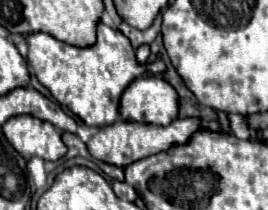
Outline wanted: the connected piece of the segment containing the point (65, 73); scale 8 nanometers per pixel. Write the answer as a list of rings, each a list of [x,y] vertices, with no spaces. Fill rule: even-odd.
[[[98,24],[98,40],[94,46],[88,48],[70,46],[44,32],[30,34],[26,40],[28,64],[40,84],[50,90],[50,94],[60,106],[66,106],[84,124],[96,128],[114,124],[120,118],[120,96],[134,78],[142,76],[146,71],[151,74],[163,74],[166,71],[162,59],[140,64],[136,60],[132,44],[128,44],[128,38],[120,30],[114,30],[106,24]]]

